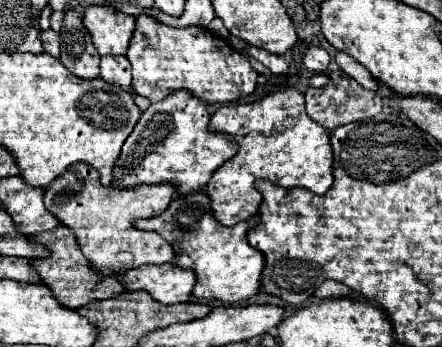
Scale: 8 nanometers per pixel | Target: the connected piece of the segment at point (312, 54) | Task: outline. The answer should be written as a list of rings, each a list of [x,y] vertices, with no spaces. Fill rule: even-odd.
[[[316,46],[316,48],[310,48],[306,54],[304,54],[304,66],[310,70],[310,72],[324,72],[328,68],[328,62],[330,62],[330,54]]]

